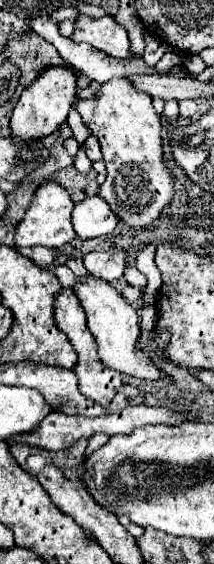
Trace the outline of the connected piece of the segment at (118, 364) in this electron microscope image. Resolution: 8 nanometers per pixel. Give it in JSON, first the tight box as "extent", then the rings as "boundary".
{"extent":[73,277,165,381],"boundary":[[[85,277],[79,279],[77,285],[73,287],[73,293],[79,297],[85,313],[87,313],[87,327],[93,333],[97,341],[97,351],[109,369],[115,369],[123,375],[137,377],[137,379],[147,379],[147,381],[157,381],[163,379],[165,373],[155,367],[151,355],[139,347],[139,315],[137,311],[119,295],[115,287],[111,287],[107,281],[99,277]]]}

